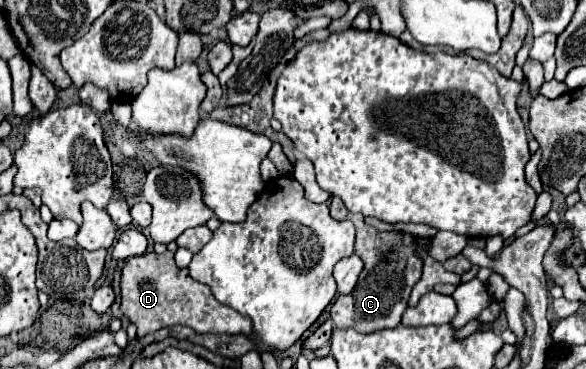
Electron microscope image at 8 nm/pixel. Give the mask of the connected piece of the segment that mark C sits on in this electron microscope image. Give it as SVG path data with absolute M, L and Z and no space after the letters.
M331 198L331 216L335 220L349 218L357 228L357 242L355 242L355 254L361 256L365 262L363 278L359 278L359 284L355 290L347 296L337 296L337 300L331 306L331 318L337 328L347 326L383 326L383 328L395 328L401 324L401 316L409 304L411 288L421 278L421 260L415 256L413 236L411 234L397 234L397 232L377 232L375 228L367 226L363 222L361 214L349 212L341 198Z

